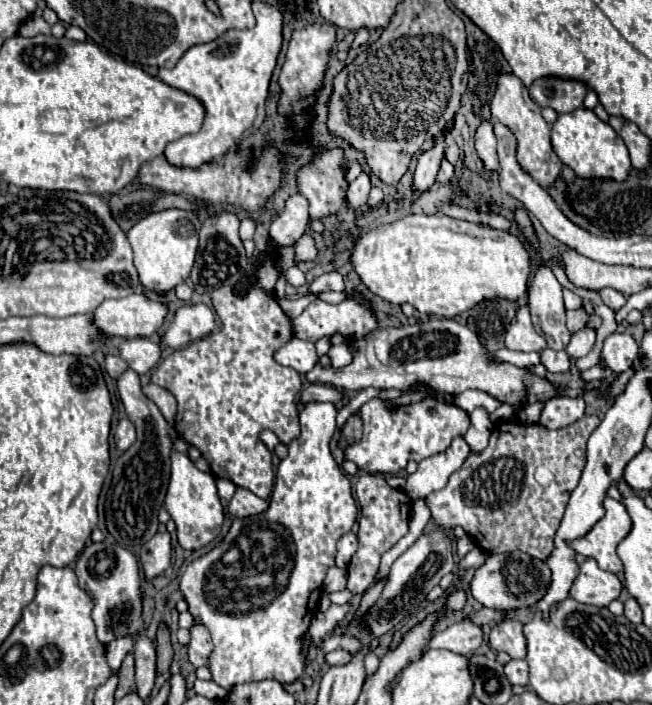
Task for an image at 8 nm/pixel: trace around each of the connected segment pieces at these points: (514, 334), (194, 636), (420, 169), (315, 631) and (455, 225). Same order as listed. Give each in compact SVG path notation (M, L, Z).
M521 307L517 311L515 321L509 325L507 335L505 335L505 347L513 351L543 351L547 347L547 341L543 335L539 335L529 319L529 309Z
M195 625L191 629L191 643L189 643L189 661L195 667L209 667L209 657L213 653L213 643L203 625Z
M439 135L439 139L435 141L435 147L427 153L423 153L419 157L417 169L413 173L413 181L411 181L411 193L425 193L437 179L437 171L439 171L439 163L443 159L443 137Z
M345 603L345 605L331 605L327 611L319 611L313 617L311 627L309 627L311 643L319 645L327 637L327 633L331 633L333 627L347 615L347 611L349 611L349 603Z
M407 215L391 225L381 225L355 241L351 259L355 271L375 295L395 305L409 303L419 313L437 317L455 317L487 299L519 301L527 293L527 283L531 277L531 257L519 237L503 229L493 229L447 215Z

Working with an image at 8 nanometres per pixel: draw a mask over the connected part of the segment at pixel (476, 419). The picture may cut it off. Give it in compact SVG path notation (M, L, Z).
M475 409L469 417L471 417L471 427L463 437L465 437L467 445L471 447L471 453L481 453L487 447L493 425L491 425L489 413L485 409Z

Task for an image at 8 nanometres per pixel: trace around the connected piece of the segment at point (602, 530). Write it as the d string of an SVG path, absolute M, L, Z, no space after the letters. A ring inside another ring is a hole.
M605 497L605 517L583 537L571 541L569 545L585 557L591 557L599 563L601 569L615 575L623 573L623 563L617 557L617 545L627 537L631 529L629 513L621 501Z

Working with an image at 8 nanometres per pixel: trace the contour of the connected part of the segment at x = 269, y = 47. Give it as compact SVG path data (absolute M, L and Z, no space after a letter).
M253 1L253 15L257 19L253 29L229 29L211 43L191 47L173 69L159 71L161 81L197 97L207 111L199 133L185 135L167 145L165 157L169 163L197 169L231 151L233 143L239 143L243 133L253 127L255 119L260 121L256 127L262 126L269 81L283 43L283 15L265 1Z

